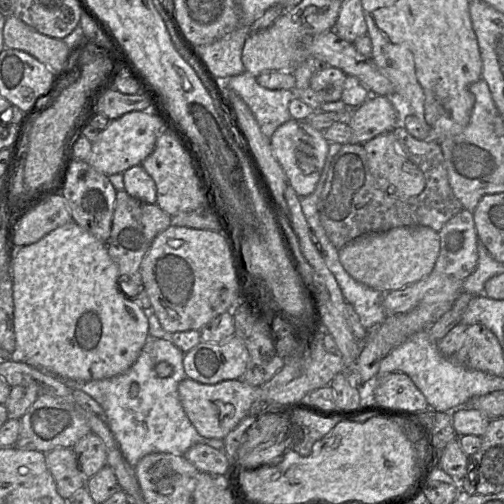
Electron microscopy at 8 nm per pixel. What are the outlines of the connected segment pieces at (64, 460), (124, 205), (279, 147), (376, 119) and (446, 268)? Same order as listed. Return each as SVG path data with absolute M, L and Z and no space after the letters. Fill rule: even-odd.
M56 448L47 452L45 457L57 491L64 499L69 499L78 490L86 487L88 478L79 469L77 454L72 448Z
M125 190L116 193L112 228L106 242L109 255L119 269L118 289L129 299L136 301L143 309L152 308L145 290L140 265L154 238L171 225L171 216L158 204L150 204L131 197Z
M290 119L280 125L270 137L272 152L290 185L299 197L313 193L320 179L329 150L329 141L323 132L313 128L305 120Z
M371 95L360 106L353 108L347 123L352 130L350 144L364 144L382 133L393 131L399 123L399 117L388 96Z
M462 209L440 229L440 251L433 271L464 280L478 263L478 243L473 213Z

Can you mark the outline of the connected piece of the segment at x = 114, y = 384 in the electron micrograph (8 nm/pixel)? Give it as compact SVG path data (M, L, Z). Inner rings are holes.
M148 335L137 360L124 373L101 380L64 380L69 387L84 391L102 406L105 421L124 458L132 467L151 453L183 456L195 444L205 444L224 452L223 440L199 435L182 407L178 385L187 377L183 366L184 355L169 338ZM162 361L173 367L169 377L161 378L156 375L155 366Z

